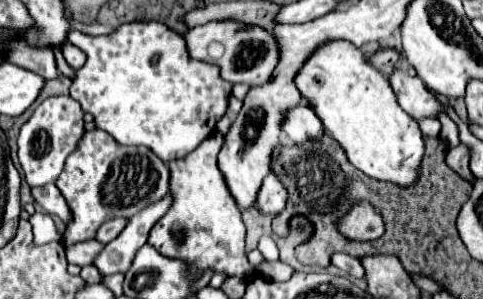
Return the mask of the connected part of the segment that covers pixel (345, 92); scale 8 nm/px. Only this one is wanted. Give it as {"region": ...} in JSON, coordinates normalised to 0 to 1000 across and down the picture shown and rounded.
{"region":[[[696,134],[658,161],[646,201],[629,214],[629,234],[617,241],[613,288],[646,341],[675,448],[712,495],[720,535],[741,569],[774,602],[812,609],[828,629],[845,629],[865,602],[878,522],[870,421],[828,361],[803,261],[787,254],[733,147]]]}

